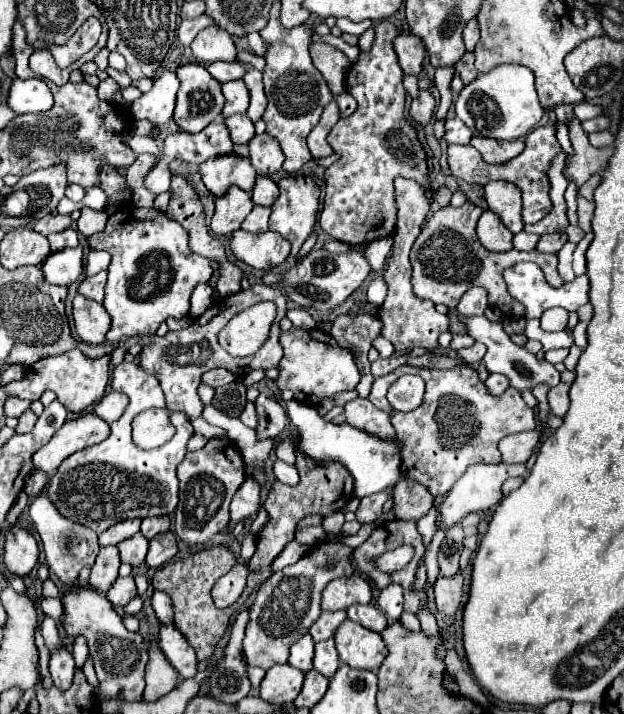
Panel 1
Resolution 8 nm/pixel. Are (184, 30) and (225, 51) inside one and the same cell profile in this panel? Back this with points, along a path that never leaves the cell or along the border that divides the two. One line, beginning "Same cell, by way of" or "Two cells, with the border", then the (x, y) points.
Two cells, with the border (189, 50), (191, 43), (195, 40), (195, 37), (202, 31), (202, 29), (209, 28), (210, 26), (216, 26)

